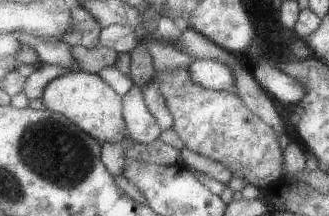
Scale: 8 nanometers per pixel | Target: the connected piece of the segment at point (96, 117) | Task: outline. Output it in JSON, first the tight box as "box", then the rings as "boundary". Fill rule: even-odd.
{"box":[43,69,130,144],"boundary":[[[81,69],[51,80],[45,90],[43,101],[49,110],[65,114],[73,123],[97,138],[102,144],[123,141],[130,133],[124,118],[124,97],[99,74]]]}

